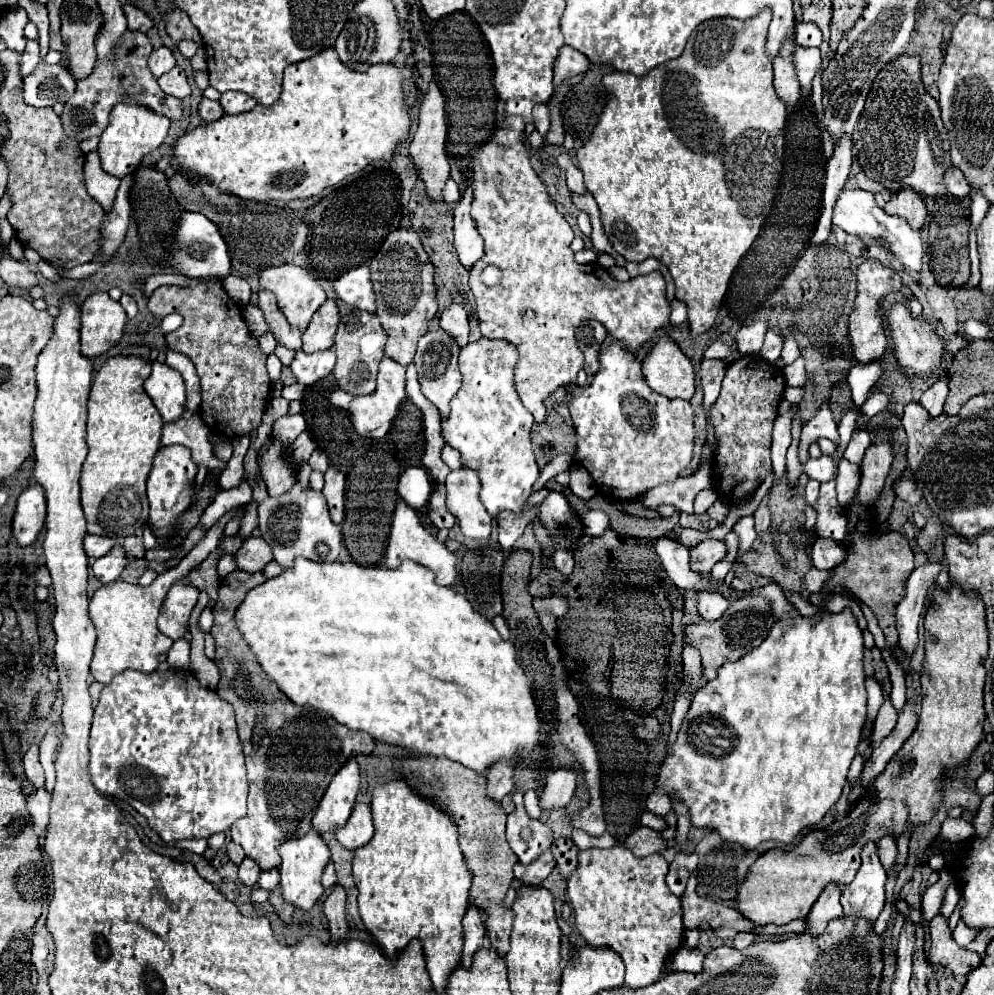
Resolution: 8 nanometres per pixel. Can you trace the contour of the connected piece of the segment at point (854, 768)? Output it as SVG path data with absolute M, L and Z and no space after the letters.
M859 754L855 755L847 775L847 779L850 782L851 786L853 786L854 783L859 778L863 769L864 761L865 761L864 757L862 757Z

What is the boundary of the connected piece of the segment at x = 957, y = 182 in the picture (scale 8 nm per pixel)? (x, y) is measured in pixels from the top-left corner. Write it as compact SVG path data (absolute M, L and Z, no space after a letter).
M954 166L945 172L945 186L947 187L947 195L955 197L963 198L970 192L969 184L963 173Z

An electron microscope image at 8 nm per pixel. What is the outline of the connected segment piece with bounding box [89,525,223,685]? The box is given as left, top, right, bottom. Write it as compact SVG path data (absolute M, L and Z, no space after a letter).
M219 525L211 527L207 537L199 545L195 545L175 567L157 575L155 581L147 587L131 585L125 581L115 581L95 591L95 595L91 597L91 605L89 605L89 615L97 629L97 645L95 645L93 661L91 661L91 675L95 681L107 685L117 673L125 669L137 669L143 673L151 673L157 669L159 663L167 659L167 651L173 645L173 641L165 637L157 627L157 615L159 615L163 597L167 595L169 587L177 579L185 577L195 565L207 559L207 555L217 547L221 531L223 529L219 529Z

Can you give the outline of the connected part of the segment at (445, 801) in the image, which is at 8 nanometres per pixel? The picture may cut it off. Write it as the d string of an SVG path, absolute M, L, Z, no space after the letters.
M407 753L407 755L409 757L397 765L399 773L407 777L407 781L415 785L425 797L433 799L443 809L447 809L459 827L459 845L473 873L473 885L469 891L469 899L475 901L475 905L483 909L486 917L484 926L488 929L491 947L495 947L505 957L507 949L510 949L514 912L511 907L503 903L503 897L506 896L507 889L513 881L513 863L517 861L513 849L507 845L507 839L505 839L507 815L503 813L499 803L487 797L485 775L479 775L463 767L461 763L447 761L443 757L417 755L417 753Z

